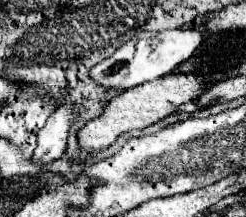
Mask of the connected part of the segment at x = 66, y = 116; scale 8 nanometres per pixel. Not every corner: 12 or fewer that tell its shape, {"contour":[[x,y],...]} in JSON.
{"contour":[[78,104],[58,106],[38,132],[36,164],[66,150]]}

